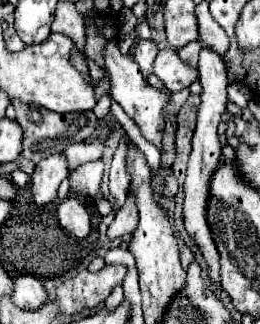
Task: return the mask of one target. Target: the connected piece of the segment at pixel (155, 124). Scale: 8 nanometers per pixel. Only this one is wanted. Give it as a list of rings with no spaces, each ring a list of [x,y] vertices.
[[[103,30],[105,38],[111,40],[111,44],[107,44],[105,48],[105,70],[109,72],[111,78],[111,96],[113,100],[125,110],[125,114],[141,128],[141,134],[159,150],[163,150],[163,134],[165,134],[165,108],[169,104],[171,92],[165,90],[157,90],[153,86],[149,86],[143,78],[143,74],[139,74],[139,66],[135,66],[135,60],[131,60],[129,56],[123,56],[119,50],[119,44],[115,40],[115,32],[113,30]]]

